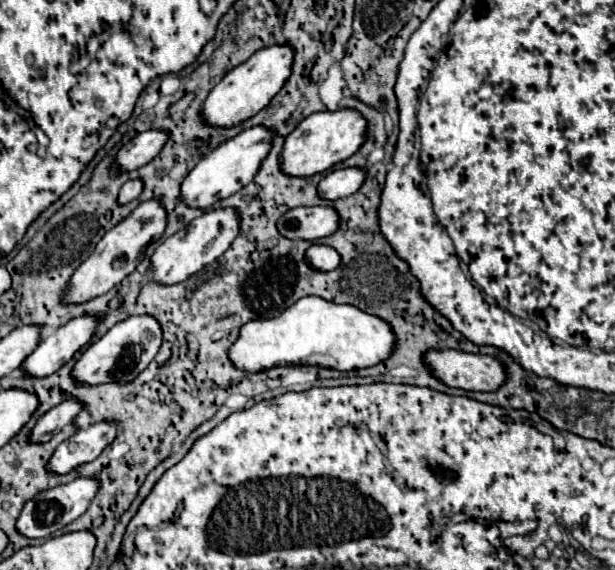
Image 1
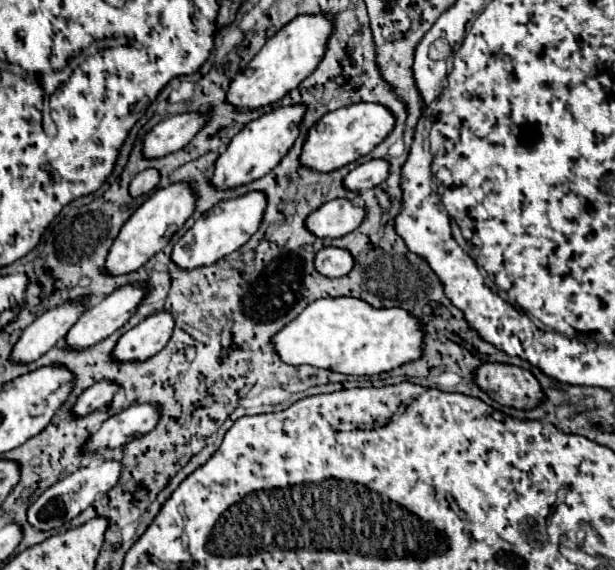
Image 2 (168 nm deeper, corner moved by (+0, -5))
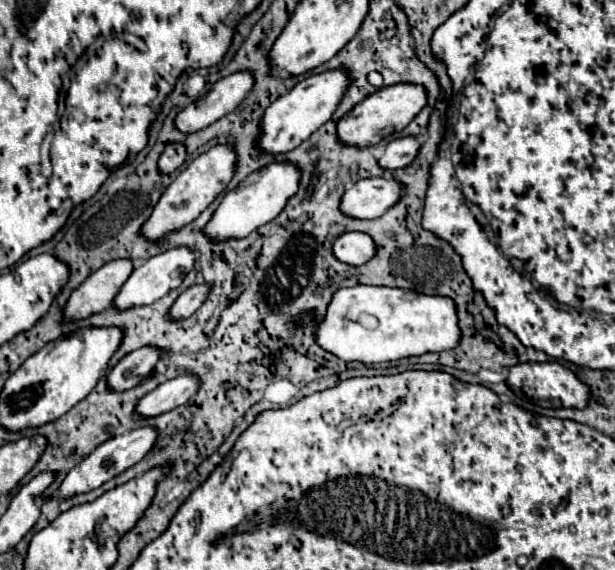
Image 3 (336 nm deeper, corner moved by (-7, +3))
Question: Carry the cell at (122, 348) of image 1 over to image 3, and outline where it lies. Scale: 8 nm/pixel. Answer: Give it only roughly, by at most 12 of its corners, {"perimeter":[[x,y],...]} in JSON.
{"perimeter":[[207,283],[189,287],[171,307],[173,319],[191,317],[209,297]]}

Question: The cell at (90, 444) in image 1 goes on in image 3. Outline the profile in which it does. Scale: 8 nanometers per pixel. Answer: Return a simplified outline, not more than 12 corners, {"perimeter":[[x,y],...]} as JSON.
{"perimeter":[[193,373],[165,381],[135,411],[155,417],[187,403],[201,381]]}

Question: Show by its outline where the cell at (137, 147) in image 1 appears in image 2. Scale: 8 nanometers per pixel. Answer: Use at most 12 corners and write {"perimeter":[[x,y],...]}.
{"perimeter":[[202,113],[168,115],[146,135],[142,155],[160,159],[200,131]]}

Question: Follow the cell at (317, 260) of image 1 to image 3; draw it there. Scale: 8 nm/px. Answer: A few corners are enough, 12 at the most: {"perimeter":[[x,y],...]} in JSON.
{"perimeter":[[343,233],[333,245],[347,265],[363,265],[377,255],[373,237]]}

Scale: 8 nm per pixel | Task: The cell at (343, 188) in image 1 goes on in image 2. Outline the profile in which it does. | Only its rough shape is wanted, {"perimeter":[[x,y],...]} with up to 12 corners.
{"perimeter":[[384,159],[358,165],[344,177],[348,191],[380,185],[388,177]]}

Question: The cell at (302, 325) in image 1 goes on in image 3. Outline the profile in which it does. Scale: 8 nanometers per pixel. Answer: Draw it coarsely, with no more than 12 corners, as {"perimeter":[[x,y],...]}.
{"perimeter":[[339,289],[319,345],[375,365],[459,345],[451,297]]}

